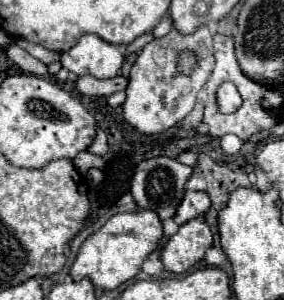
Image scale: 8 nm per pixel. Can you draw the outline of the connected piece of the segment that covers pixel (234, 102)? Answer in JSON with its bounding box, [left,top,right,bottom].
[217,83,241,113]

